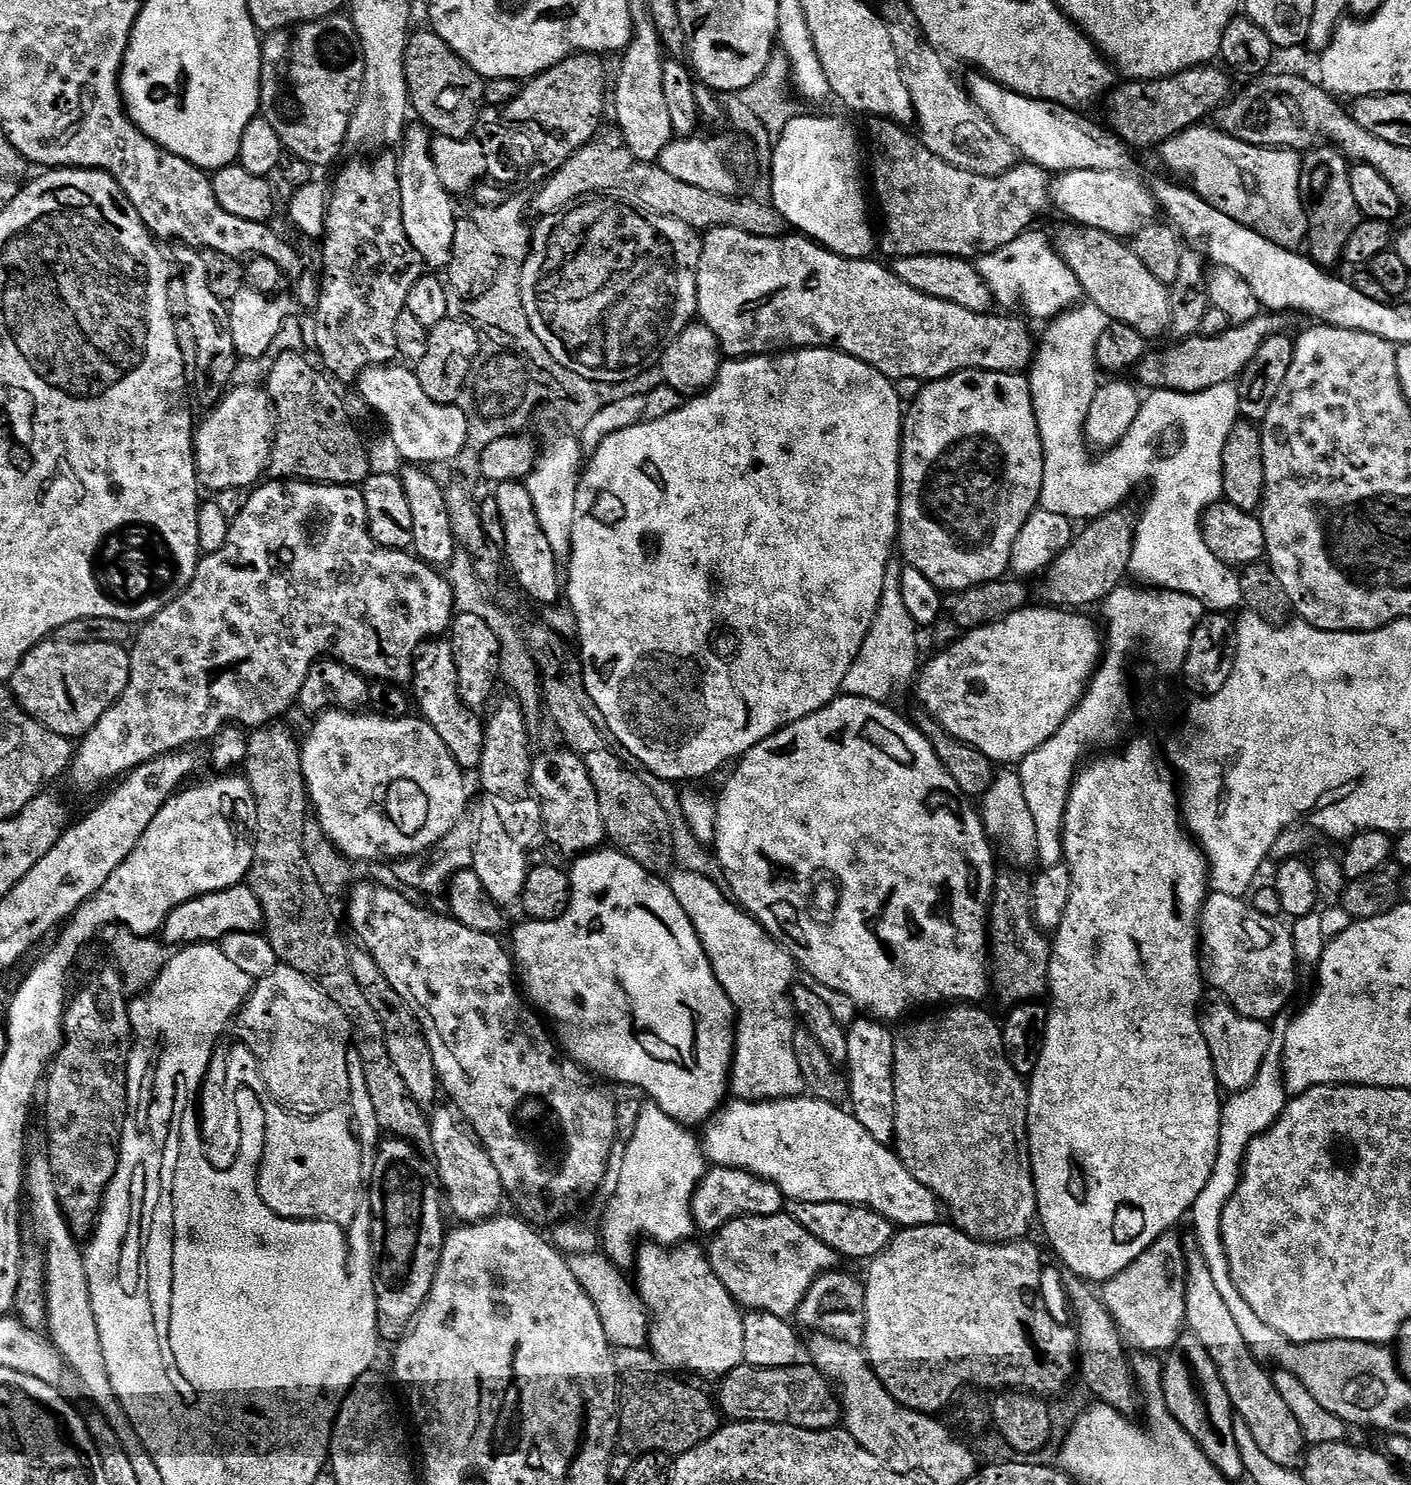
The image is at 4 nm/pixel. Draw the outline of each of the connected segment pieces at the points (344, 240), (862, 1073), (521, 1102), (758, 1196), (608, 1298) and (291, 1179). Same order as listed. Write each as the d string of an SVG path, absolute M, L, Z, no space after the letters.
M388 154L377 155L380 157L372 161L350 161L330 184L322 237L324 273L318 276L318 299L314 309L316 329L311 330L310 336L316 339L316 352L320 355L323 371L337 381L355 381L367 368L390 364L397 359L394 322L398 322L398 314L405 311L410 286L426 272L424 259L414 250L402 222L402 186L397 157L384 155Z
M857 1018L847 1025L846 1075L852 1117L862 1122L878 1142L891 1145L896 1139L896 1099L894 1098L894 1050L896 1036L887 1023Z
M373 882L365 883L360 885L357 883L347 893L348 920L352 923L357 938L364 943L361 944L363 951L368 952L374 958L374 962L378 962L378 970L382 970L382 974L386 974L390 986L394 986L394 990L398 990L398 994L404 999L408 1009L416 1015L416 1021L420 1024L420 1029L424 1032L426 1042L430 1046L430 1054L434 1058L436 1078L440 1082L443 1095L446 1094L453 1100L449 1101L466 1121L468 1127L472 1129L476 1139L484 1145L485 1150L490 1154L494 1167L498 1170L498 1178L502 1178L505 1193L510 1197L511 1203L512 1200L516 1203L517 1209L515 1208L515 1211L533 1226L556 1224L565 1215L563 1212L567 1210L568 1199L571 1196L580 1196L583 1192L595 1193L604 1182L611 1146L617 1141L616 1123L614 1122L617 1101L611 1100L604 1093L603 1086L605 1087L605 1085L598 1082L597 1077L589 1074L579 1064L575 1064L573 1060L564 1055L555 1039L550 1035L545 1021L538 1015L537 1009L533 1008L531 1003L526 1002L525 997L518 991L518 976L514 971L514 960L505 941L503 944L503 939L500 936L491 936L490 934L482 934L478 930L470 930L466 926L462 926L462 922L452 919L451 915L439 916L438 913L431 912L428 908L419 908L414 901L407 900L403 896L405 893L400 888L388 889L386 886Z
M712 1166L704 1173L692 1196L692 1221L702 1233L715 1234L724 1224L739 1216L779 1216L785 1211L782 1190L774 1182L737 1168Z
M603 1253L574 1255L567 1259L570 1272L578 1284L589 1292L599 1318L602 1319L606 1340L613 1348L643 1348L648 1344L650 1317L646 1307L637 1298L633 1285L624 1278L625 1273Z
M270 1095L262 1096L259 1111L264 1117L264 1157L260 1160L258 1169L262 1202L270 1206L272 1216L281 1216L287 1220L325 1220L341 1226L351 1225L356 1211L362 1208L362 1183L361 1145L356 1139L349 1109L341 1106L317 1116L302 1116L276 1103Z

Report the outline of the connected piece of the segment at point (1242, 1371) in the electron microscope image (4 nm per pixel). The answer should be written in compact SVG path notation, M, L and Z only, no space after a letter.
M1195 1235L1183 1237L1184 1257L1188 1259L1186 1274L1186 1324L1192 1333L1202 1342L1206 1354L1210 1354L1214 1366L1218 1366L1218 1378L1222 1378L1222 1386L1226 1386L1226 1394L1230 1394L1233 1413L1239 1420L1250 1426L1259 1449L1267 1458L1279 1466L1295 1469L1301 1463L1306 1452L1302 1426L1294 1418L1290 1406L1278 1394L1278 1386L1274 1386L1272 1372L1246 1346L1246 1338L1237 1326L1222 1294L1214 1287L1214 1278L1210 1275L1210 1266L1206 1266L1206 1258L1200 1253Z

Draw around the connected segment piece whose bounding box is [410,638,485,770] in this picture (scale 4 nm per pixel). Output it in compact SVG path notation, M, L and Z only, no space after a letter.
M437 638L428 640L421 646L414 657L412 678L410 681L410 696L415 707L420 707L419 715L442 738L446 750L454 758L456 765L462 770L479 769L482 746L484 745L485 721L480 720L475 711L467 708L460 698L457 690L458 678L452 646L447 639Z

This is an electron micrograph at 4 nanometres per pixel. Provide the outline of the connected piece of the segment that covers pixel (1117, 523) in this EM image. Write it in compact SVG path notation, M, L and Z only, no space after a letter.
M1119 508L1100 516L1096 520L1089 521L1083 527L1085 529L1081 533L1079 531L1073 537L1071 546L1067 547L1055 559L1051 567L1045 569L1040 586L1040 594L1043 598L1041 601L1045 605L1080 610L1083 609L1082 606L1103 603L1113 590L1121 587L1122 578L1127 577L1131 569L1133 538L1135 536L1135 521L1133 517L1130 518L1129 514L1124 511L1125 509Z

